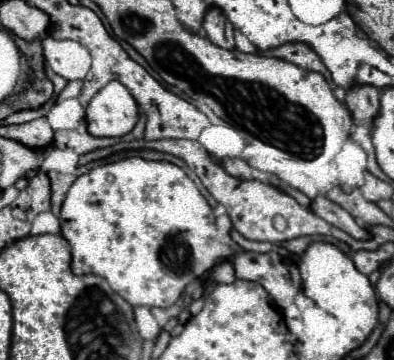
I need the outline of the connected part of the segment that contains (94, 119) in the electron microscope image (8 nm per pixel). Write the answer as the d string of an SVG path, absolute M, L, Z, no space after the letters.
M111 81L87 105L85 121L93 137L123 137L139 119L139 109L125 85Z

